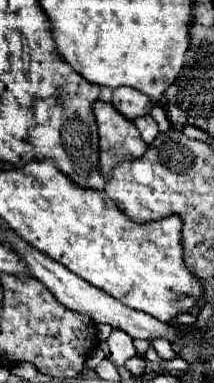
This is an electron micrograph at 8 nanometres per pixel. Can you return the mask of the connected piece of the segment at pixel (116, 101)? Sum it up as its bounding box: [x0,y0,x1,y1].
[111,87,153,119]

